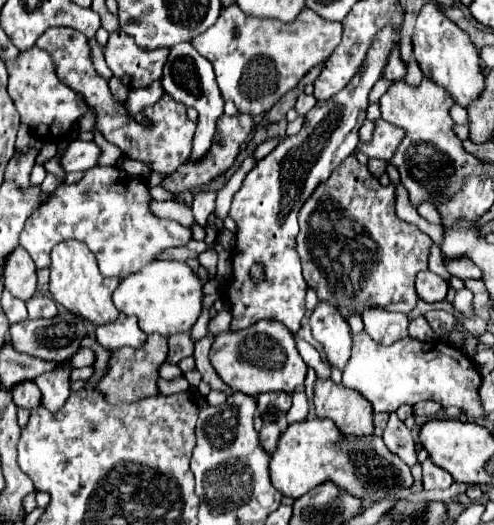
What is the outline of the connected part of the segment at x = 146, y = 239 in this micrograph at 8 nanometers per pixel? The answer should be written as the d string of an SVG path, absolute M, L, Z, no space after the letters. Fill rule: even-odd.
M73 140L61 158L65 172L85 172L85 168L89 170L79 182L61 184L49 196L49 200L25 222L21 232L21 246L31 254L37 268L49 268L49 254L59 242L81 240L95 254L103 276L125 280L127 276L139 272L145 264L153 262L163 250L184 246L193 238L191 228L150 213L149 204L153 198L149 194L147 182L141 178L123 176L123 170L117 166L93 166L97 164L99 156L101 150L95 142Z

